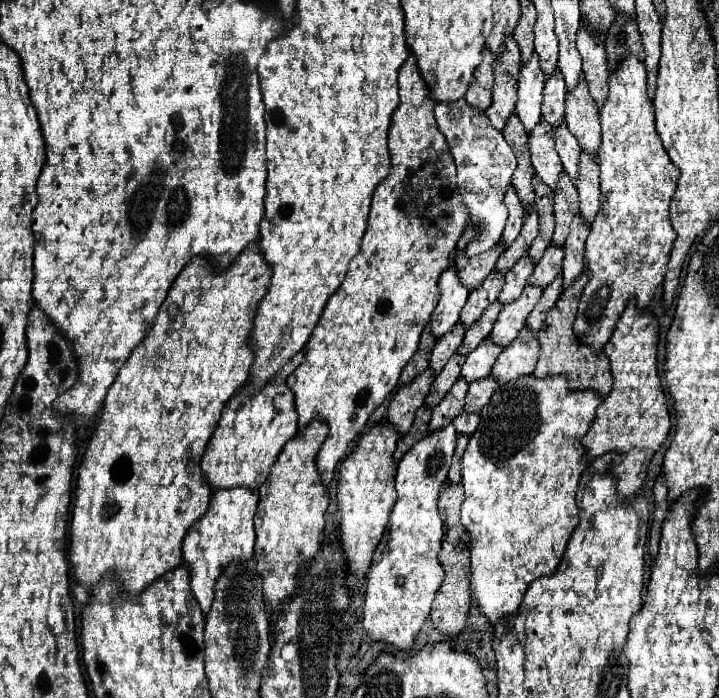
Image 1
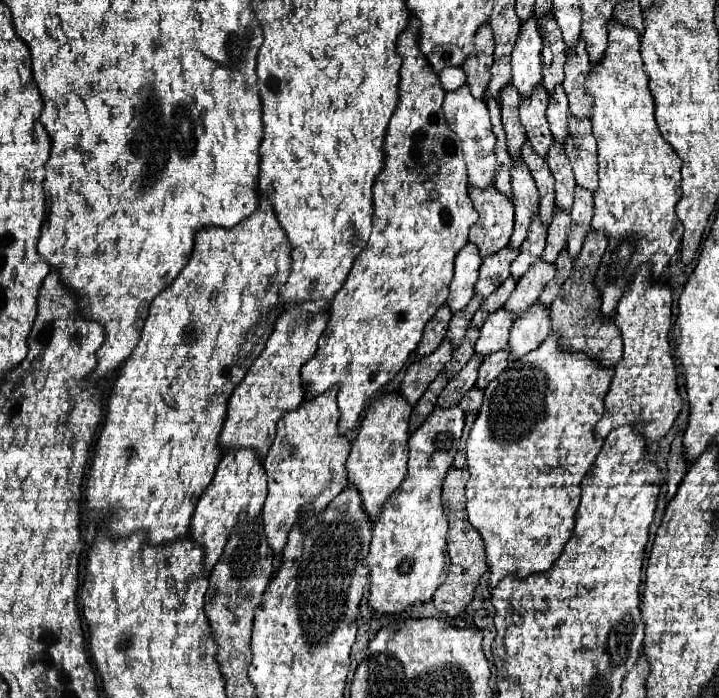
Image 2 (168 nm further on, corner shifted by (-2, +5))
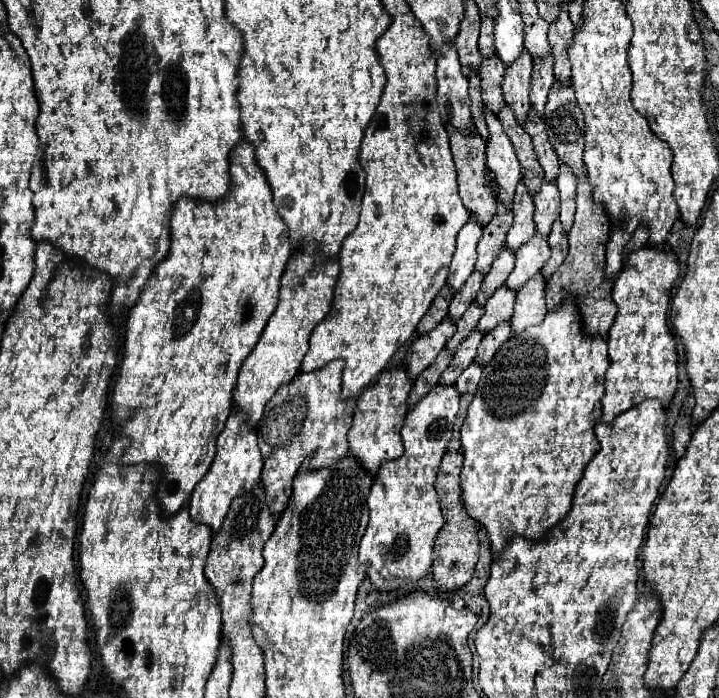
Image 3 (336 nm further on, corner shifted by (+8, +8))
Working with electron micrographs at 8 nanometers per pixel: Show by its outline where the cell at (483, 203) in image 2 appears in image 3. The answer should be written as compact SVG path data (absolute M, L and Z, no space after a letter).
M447 124L445 128L451 138L451 152L453 152L455 166L457 166L459 196L461 196L465 208L469 212L473 212L477 216L477 220L481 220L481 224L485 226L493 218L493 212L495 212L495 198L485 184L485 140L481 136L477 136L479 132L475 128L469 128L465 132L453 128L451 124Z

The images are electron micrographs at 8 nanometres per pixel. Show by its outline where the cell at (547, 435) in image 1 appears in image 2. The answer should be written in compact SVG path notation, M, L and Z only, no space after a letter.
M551 333L539 349L509 363L507 371L487 385L483 405L467 439L467 469L471 473L467 481L467 515L485 543L489 589L495 589L507 575L543 573L561 555L573 533L581 493L579 483L603 445L601 439L595 439L593 427L605 411L603 397L611 377L613 369L605 369L581 353L561 351L557 335Z

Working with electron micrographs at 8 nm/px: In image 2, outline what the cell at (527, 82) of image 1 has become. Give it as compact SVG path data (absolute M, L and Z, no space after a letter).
M531 17L529 23L521 27L519 39L511 55L511 65L513 65L511 83L517 87L521 97L531 97L535 87L541 85L541 79L543 79L541 49L543 49L543 43L535 27L535 19Z

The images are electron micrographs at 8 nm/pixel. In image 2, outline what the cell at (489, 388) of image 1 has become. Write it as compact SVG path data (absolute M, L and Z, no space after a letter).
M507 349L503 351L497 351L497 353L491 353L483 359L481 367L479 367L479 377L477 377L477 383L475 387L477 389L485 389L487 383L491 383L495 379L495 375L499 375L505 367L507 367Z

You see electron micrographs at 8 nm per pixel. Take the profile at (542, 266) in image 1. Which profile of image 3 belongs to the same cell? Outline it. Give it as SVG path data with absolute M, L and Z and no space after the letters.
M543 180L537 194L533 196L535 202L535 226L541 236L549 236L551 224L559 218L559 190L555 182Z

